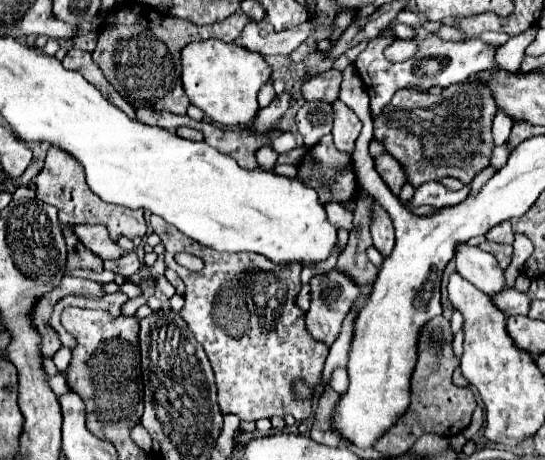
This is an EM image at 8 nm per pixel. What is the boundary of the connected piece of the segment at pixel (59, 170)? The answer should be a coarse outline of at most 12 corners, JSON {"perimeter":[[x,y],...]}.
{"perimeter":[[50,146],[38,198],[62,224],[104,224],[110,238],[146,234],[142,210],[100,200],[84,170]]}

